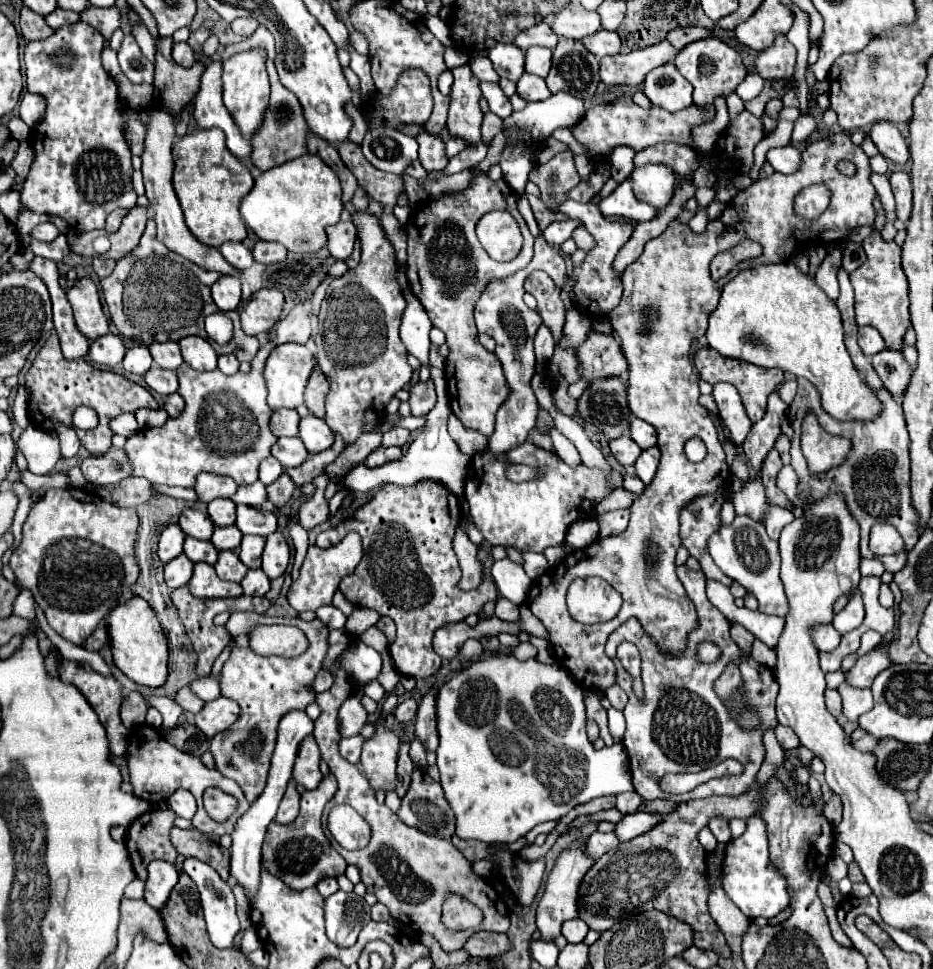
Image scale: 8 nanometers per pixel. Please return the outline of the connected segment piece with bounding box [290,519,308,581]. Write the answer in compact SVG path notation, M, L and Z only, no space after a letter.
M290 519L290 537L292 537L294 547L296 547L296 559L294 559L294 565L292 565L292 581L296 581L300 565L304 561L304 555L306 555L306 549L308 549L308 533L302 525L296 525Z

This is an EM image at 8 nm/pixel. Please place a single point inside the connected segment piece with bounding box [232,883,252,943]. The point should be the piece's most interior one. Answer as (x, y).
(243, 910)

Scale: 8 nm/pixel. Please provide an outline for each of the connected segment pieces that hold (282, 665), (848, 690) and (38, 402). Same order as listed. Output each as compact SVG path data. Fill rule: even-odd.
M234 613L226 629L234 639L234 647L230 659L224 663L220 673L220 689L222 695L234 699L240 705L240 717L232 727L218 733L210 741L210 751L216 761L216 769L234 779L240 789L244 791L248 801L254 801L262 789L266 787L268 771L270 771L270 757L276 745L276 727L284 713L290 709L304 709L308 703L314 701L314 691L310 689L310 681L314 681L316 673L322 669L322 657L326 655L326 637L328 627L320 621L302 621L298 617L268 617L258 613ZM258 625L296 625L302 627L310 641L310 649L294 659L282 657L262 657L250 649L250 631Z
M842 683L838 687L838 693L842 697L842 713L848 717L848 721L856 721L862 713L870 711L874 705L870 689L856 689L848 683Z
M56 335L48 337L44 347L38 351L32 367L26 373L26 387L30 389L30 397L32 397L30 415L34 415L38 409L36 429L42 429L42 431L52 431L56 427L56 423L64 423L66 427L72 427L74 409L80 405L92 407L98 413L98 425L90 431L76 429L76 435L78 435L82 447L95 456L108 451L107 438L112 443L112 431L108 427L108 421L112 417L116 417L120 413L136 413L138 409L158 409L156 399L138 383L134 383L118 373L92 367L83 358L66 361L60 353L60 343L58 343Z

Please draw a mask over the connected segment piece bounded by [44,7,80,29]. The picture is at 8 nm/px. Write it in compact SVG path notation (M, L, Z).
M56 7L56 9L54 9L50 15L46 15L44 19L46 19L46 23L48 23L52 29L56 29L56 27L60 27L60 25L64 25L64 23L76 23L76 21L80 21L78 13L66 11L66 9L60 9L60 7Z

